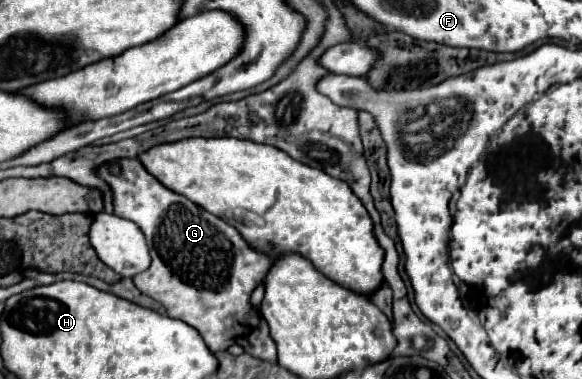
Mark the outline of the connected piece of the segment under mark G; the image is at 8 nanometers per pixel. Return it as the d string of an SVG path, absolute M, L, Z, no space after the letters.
M125 158L125 160L121 160L121 168L123 168L121 174L113 176L113 174L109 174L107 166L103 164L97 168L97 176L101 176L113 190L115 214L135 222L141 228L141 232L145 234L145 242L147 242L149 254L151 254L151 266L149 266L149 270L133 276L133 284L143 294L161 302L165 306L169 318L175 318L175 320L181 320L181 322L193 326L201 334L201 338L205 340L205 344L211 352L227 350L227 340L235 338L241 342L245 352L249 352L261 360L277 362L277 350L275 350L275 342L269 338L269 328L260 315L259 309L251 308L251 304L249 304L251 292L265 280L265 274L271 266L269 256L251 248L243 240L243 236L225 220L217 218L215 214L209 214L207 210L199 208L185 196L165 188L159 180L155 180L149 172L145 172L145 168L139 160Z

